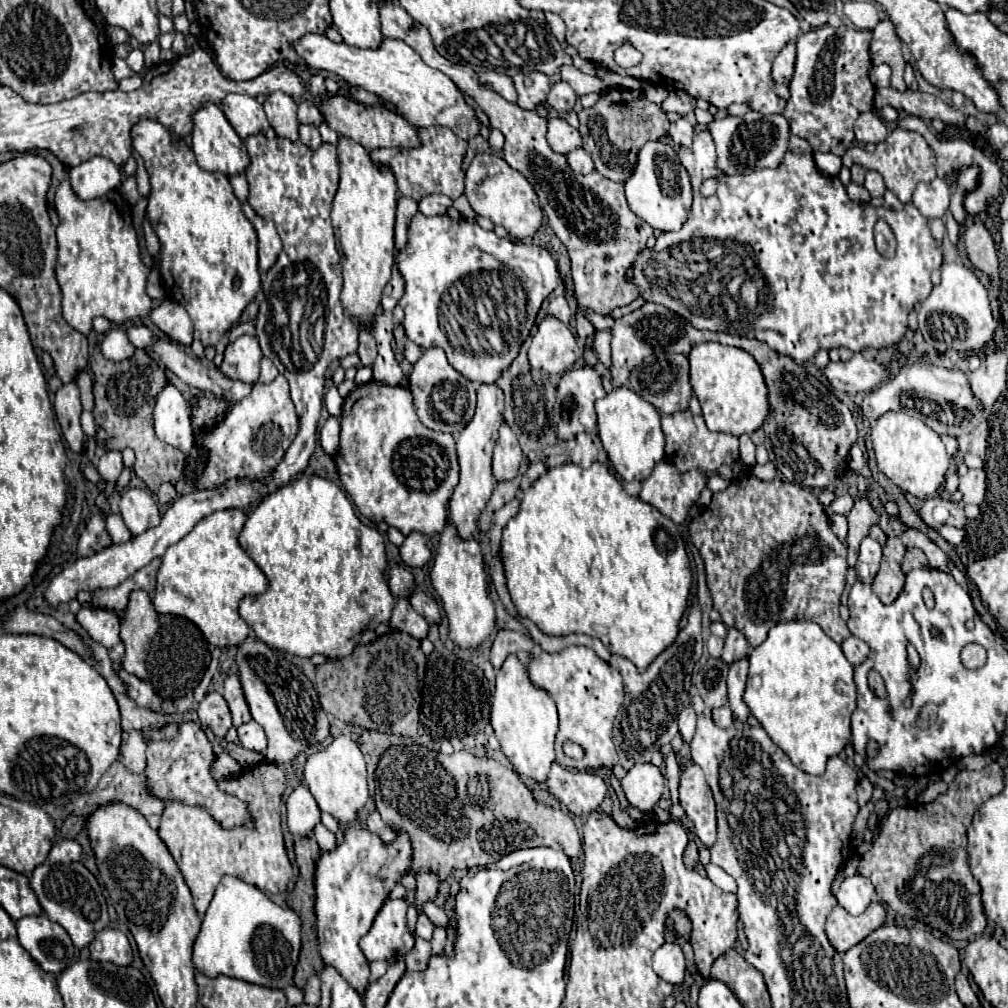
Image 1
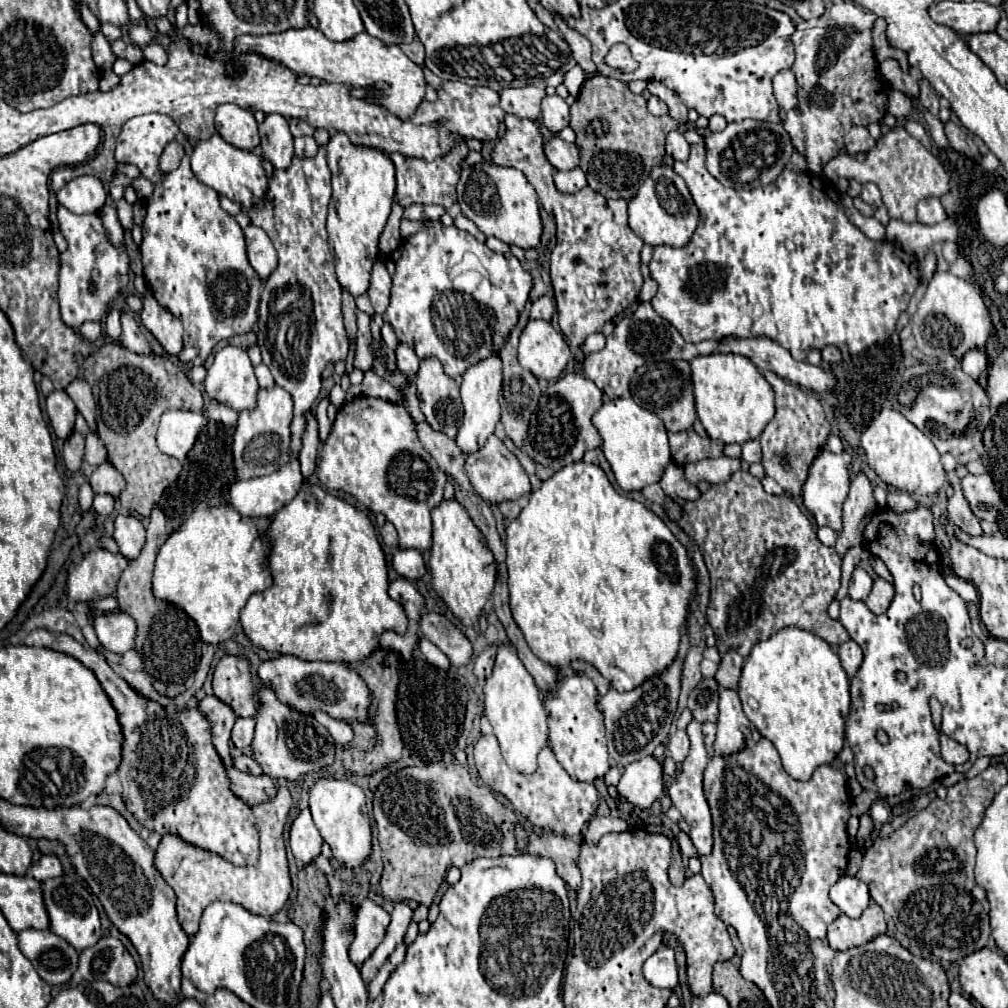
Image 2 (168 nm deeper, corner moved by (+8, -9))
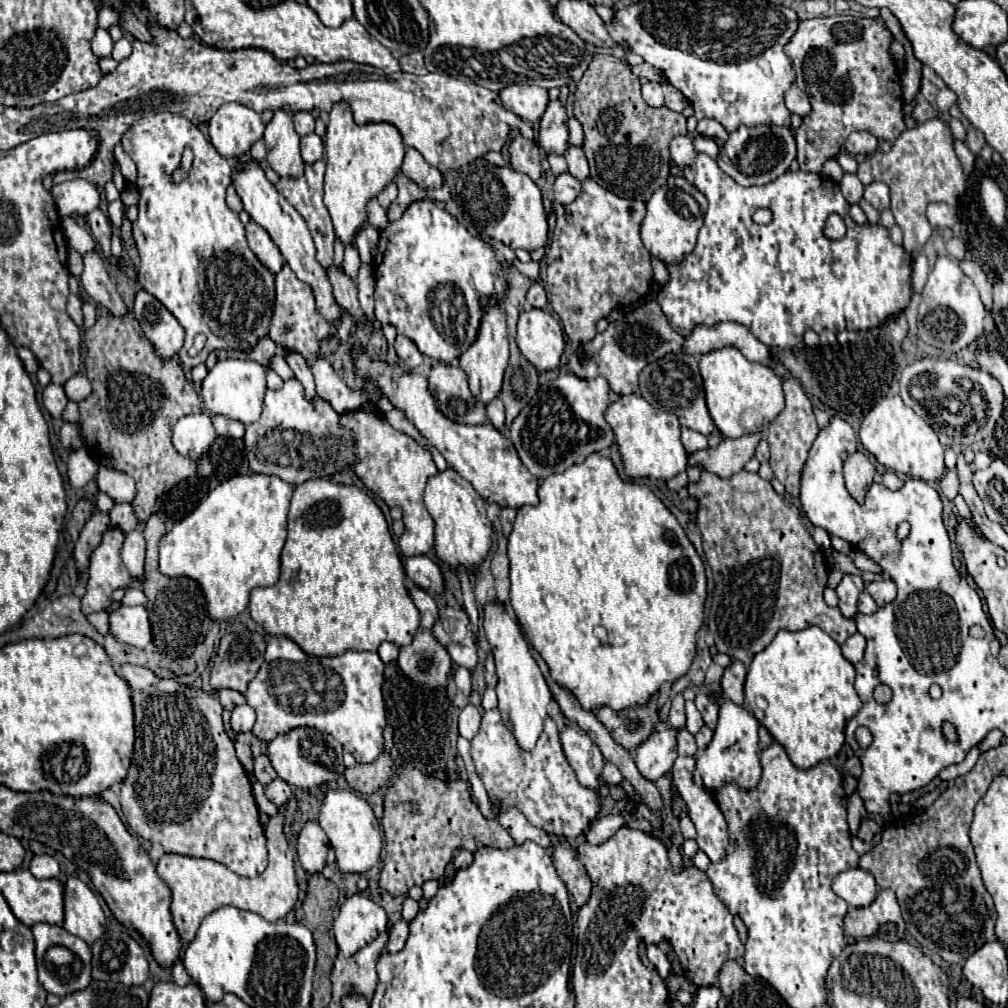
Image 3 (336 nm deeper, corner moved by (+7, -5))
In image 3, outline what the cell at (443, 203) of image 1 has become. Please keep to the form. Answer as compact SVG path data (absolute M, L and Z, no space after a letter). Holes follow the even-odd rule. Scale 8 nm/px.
M398 173L396 175L396 183L398 183L398 199L386 209L386 215L390 221L400 219L402 211L406 211L406 207L414 201L414 199L426 199L424 189L420 189L412 179L408 179L406 175Z

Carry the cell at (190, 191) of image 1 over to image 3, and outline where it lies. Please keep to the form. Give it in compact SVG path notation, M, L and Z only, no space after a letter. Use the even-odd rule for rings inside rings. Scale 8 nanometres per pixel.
M158 113L158 115L152 115L150 119L142 119L138 123L134 123L134 127L124 135L122 139L122 147L124 147L124 153L136 163L138 167L138 179L136 179L136 187L138 187L138 195L140 195L140 203L138 203L138 219L132 223L132 233L134 233L134 241L138 243L138 255L142 259L140 267L138 267L138 281L140 285L150 293L154 295L178 321L180 325L186 329L186 341L184 341L184 349L186 351L192 341L194 341L194 335L198 333L204 333L208 337L206 341L206 347L196 355L196 357L188 357L190 361L190 367L198 365L198 363L204 363L206 357L212 353L212 351L218 351L218 349L238 349L238 351L250 351L258 339L262 339L264 335L268 335L268 329L270 329L270 319L272 319L272 311L274 311L274 297L276 297L276 291L274 291L274 275L258 261L258 257L250 251L248 243L246 243L246 235L244 235L244 225L238 217L236 211L232 211L228 205L226 205L226 187L228 183L232 181L232 163L228 159L224 159L222 155L218 155L218 151L212 147L212 143L202 135L202 131L198 127L194 127L188 119L180 117L180 115L170 115L170 113ZM190 147L194 149L194 165L192 165L192 171L188 173L188 179L182 181L180 185L174 185L170 181L170 175L172 171L180 165L180 157L182 157L182 151Z

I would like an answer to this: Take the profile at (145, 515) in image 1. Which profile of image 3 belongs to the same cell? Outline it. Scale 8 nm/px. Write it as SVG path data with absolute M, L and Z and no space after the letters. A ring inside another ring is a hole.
M140 531L126 533L126 541L122 547L122 561L128 567L132 579L136 583L144 581L144 537Z

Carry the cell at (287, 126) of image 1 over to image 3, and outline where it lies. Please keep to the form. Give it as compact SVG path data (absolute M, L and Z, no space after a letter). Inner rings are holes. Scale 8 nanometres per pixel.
M276 111L274 119L266 125L266 161L280 177L300 177L304 161L300 157L300 135L294 131L292 115Z

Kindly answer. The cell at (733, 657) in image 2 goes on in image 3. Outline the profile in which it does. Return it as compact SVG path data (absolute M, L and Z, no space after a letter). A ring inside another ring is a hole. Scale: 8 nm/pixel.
M732 661L730 667L726 667L722 677L722 689L726 697L736 703L744 705L744 679L746 679L746 667L742 661Z

